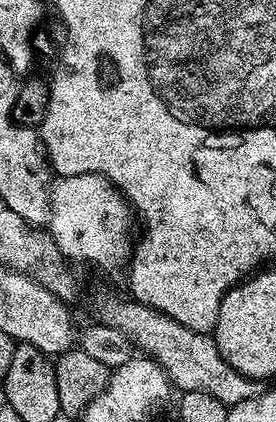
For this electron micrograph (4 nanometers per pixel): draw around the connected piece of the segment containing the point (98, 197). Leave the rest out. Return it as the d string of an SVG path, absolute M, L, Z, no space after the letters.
M99 172L63 176L52 181L47 230L70 261L90 260L101 268L117 268L122 263L122 267L131 256L129 231L133 220L130 201Z

